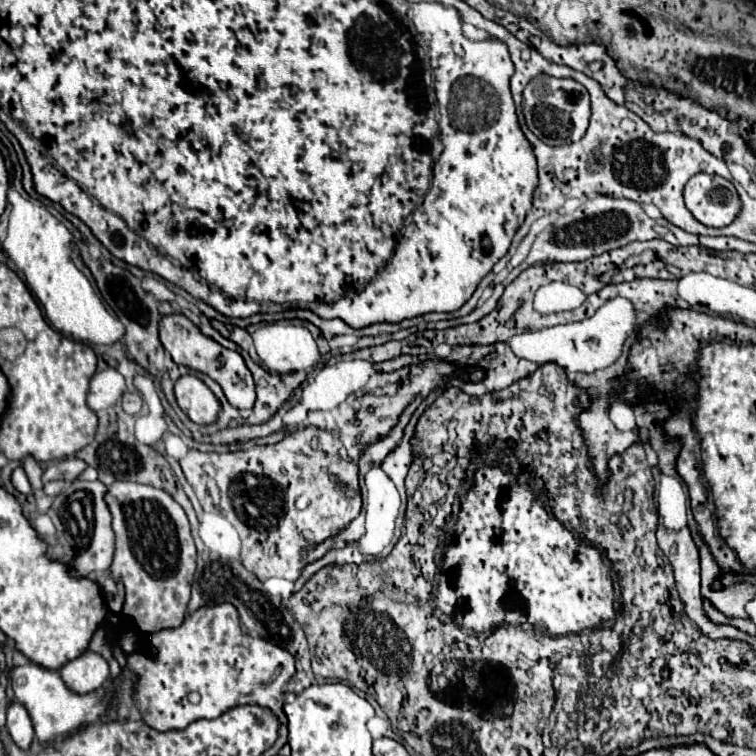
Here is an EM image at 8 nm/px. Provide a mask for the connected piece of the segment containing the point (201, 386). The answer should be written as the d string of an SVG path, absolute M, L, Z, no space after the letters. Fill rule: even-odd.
M185 375L175 383L175 397L179 407L193 423L211 425L217 421L221 403L211 393L211 389L195 375Z

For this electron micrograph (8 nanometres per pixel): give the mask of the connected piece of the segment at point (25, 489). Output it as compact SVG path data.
M17 467L17 469L13 471L11 481L13 481L15 489L17 489L17 491L21 491L21 493L25 493L25 495L29 495L29 493L33 491L33 489L31 489L31 483L29 483L29 479L27 479L25 471L23 471L23 467Z

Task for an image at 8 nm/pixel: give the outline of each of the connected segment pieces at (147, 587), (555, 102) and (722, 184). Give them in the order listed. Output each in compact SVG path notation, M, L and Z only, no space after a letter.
M129 481L113 483L105 501L109 503L117 537L111 577L125 585L125 619L143 633L179 627L187 613L197 559L189 519L183 507L163 489Z
M539 75L529 81L523 91L523 115L529 129L547 145L565 145L579 141L589 127L589 93L573 79L557 79L551 75Z
M699 173L685 185L685 205L707 227L725 227L741 211L737 189L719 175Z

